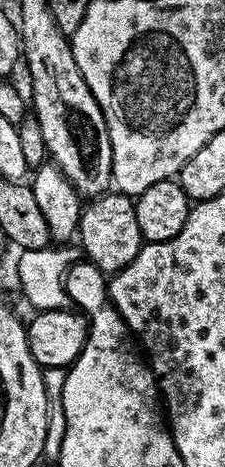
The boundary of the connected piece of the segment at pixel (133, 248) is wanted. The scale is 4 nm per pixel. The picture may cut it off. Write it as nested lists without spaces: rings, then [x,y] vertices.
[[[107,191],[83,204],[76,237],[85,260],[92,262],[102,273],[113,275],[128,267],[128,263],[136,259],[143,247],[144,238],[140,231],[140,223],[136,219],[134,202],[135,198],[124,193]]]

